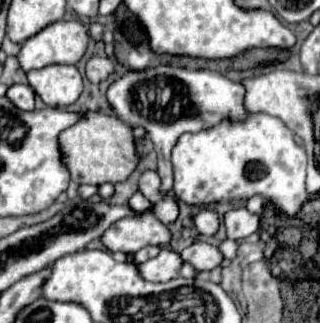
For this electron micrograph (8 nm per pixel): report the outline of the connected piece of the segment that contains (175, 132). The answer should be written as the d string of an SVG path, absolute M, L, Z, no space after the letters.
M159 65L155 69L127 71L123 77L113 81L105 93L107 103L115 115L131 129L143 127L157 151L157 173L161 177L161 191L169 193L173 187L173 167L169 161L171 149L183 133L197 133L217 125L223 117L245 119L247 109L243 107L245 89L223 77L217 71L201 69L189 71L183 67Z

